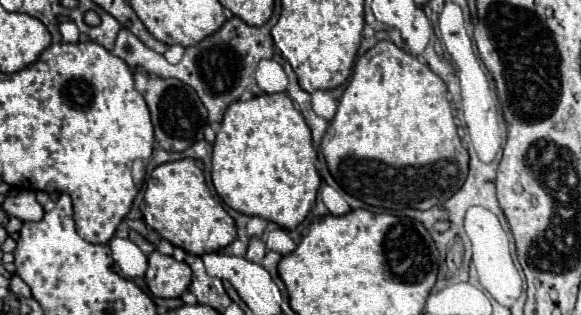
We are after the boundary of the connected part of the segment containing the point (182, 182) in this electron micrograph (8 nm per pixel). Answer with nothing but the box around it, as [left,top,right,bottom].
[141,158,235,256]

